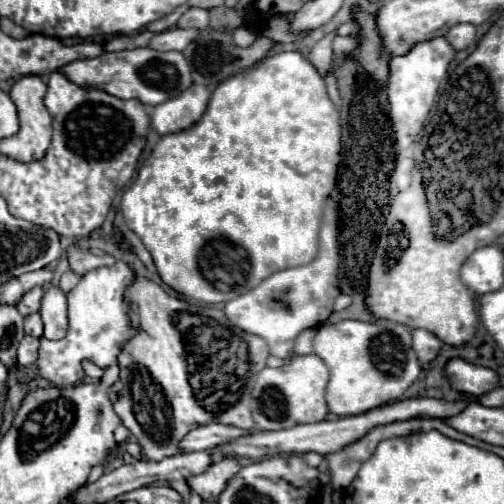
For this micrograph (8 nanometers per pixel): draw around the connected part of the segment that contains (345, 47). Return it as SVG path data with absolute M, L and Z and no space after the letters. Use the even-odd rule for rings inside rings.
M337 36L333 48L335 48L337 52L353 52L353 50L357 48L357 42L359 42L359 38L351 38L351 36L341 38L341 36Z

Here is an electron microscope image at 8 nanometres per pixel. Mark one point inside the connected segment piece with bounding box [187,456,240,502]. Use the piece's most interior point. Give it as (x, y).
(208, 485)

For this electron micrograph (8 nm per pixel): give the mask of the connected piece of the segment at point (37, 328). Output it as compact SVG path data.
M31 314L25 318L25 334L33 336L33 338L43 336L43 320L39 314Z

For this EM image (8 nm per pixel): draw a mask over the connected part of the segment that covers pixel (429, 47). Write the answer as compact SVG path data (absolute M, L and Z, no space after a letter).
M445 36L417 42L409 48L409 52L391 58L387 96L389 96L389 118L395 128L397 146L407 148L417 140L419 132L423 130L423 122L435 102L439 84L447 76L453 58L455 58L455 50L453 46L449 46L449 40Z

